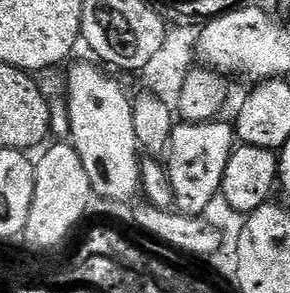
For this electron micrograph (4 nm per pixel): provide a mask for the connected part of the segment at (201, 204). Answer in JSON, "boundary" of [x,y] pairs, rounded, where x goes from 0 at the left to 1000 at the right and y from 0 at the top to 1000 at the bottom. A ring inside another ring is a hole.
{"boundary":[[[738,406],[703,423],[621,416],[597,433],[572,522],[572,570],[610,727],[700,741],[717,724],[714,710],[759,669],[779,553],[793,553],[793,526],[821,502],[810,433],[797,420],[759,420],[755,406]]]}

